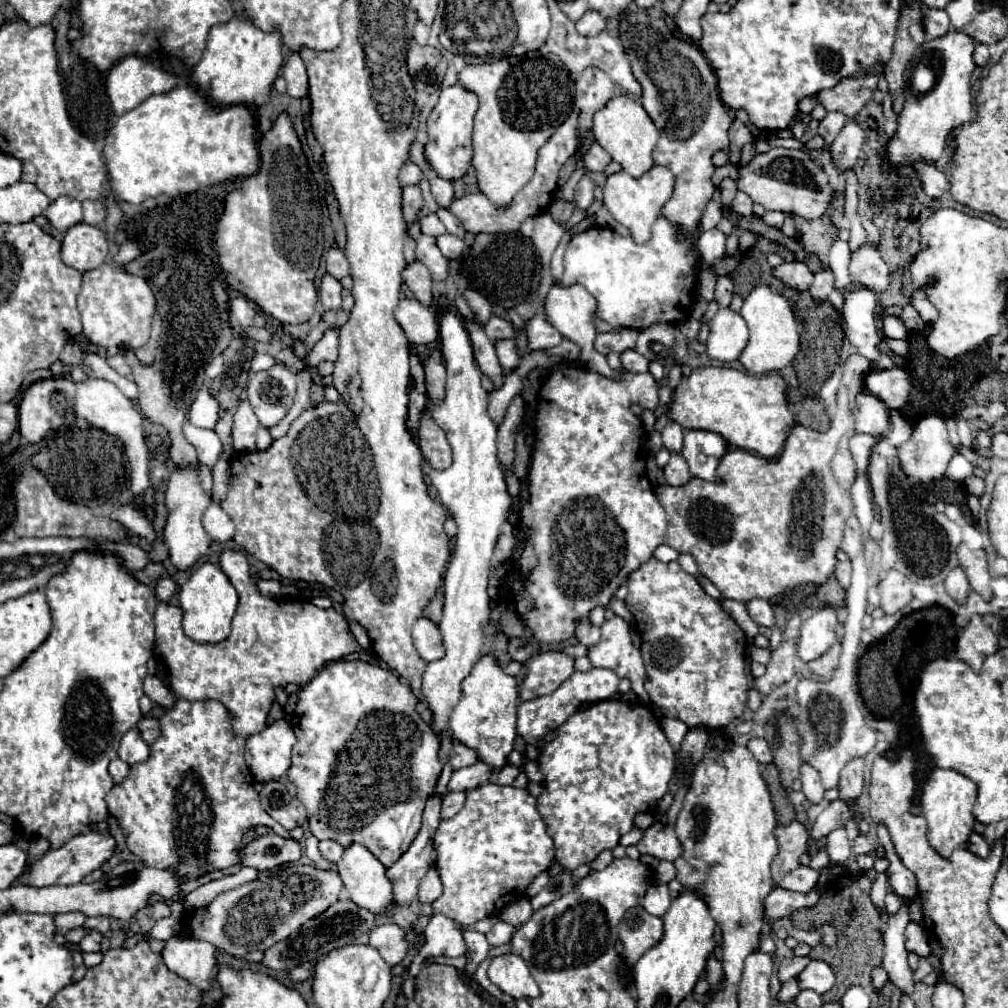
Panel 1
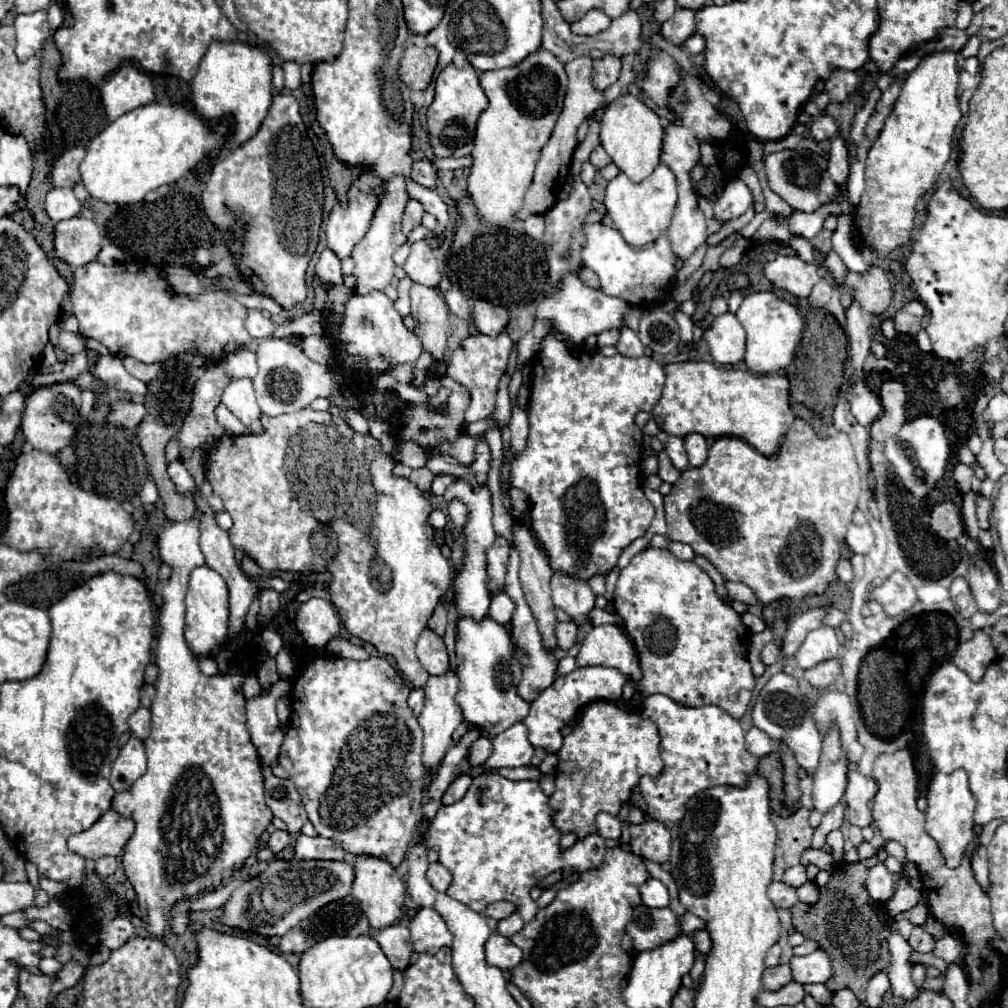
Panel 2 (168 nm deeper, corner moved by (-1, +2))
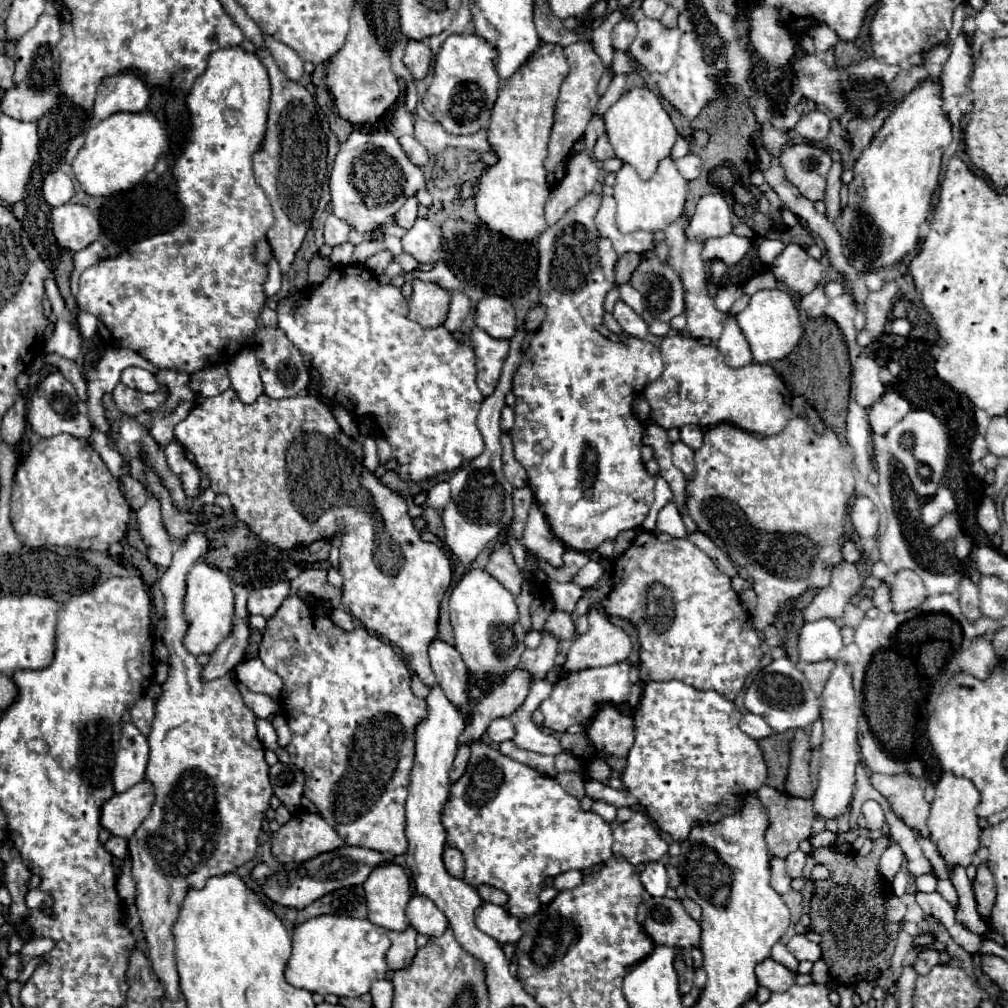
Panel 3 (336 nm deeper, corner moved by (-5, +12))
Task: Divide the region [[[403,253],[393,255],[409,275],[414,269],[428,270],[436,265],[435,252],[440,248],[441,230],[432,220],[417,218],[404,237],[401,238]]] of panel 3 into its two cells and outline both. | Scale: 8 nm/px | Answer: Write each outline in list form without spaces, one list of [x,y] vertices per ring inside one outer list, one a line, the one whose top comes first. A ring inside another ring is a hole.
[[[417,218],[401,238],[403,252],[410,254],[419,263],[430,263],[441,244],[441,230],[432,220]]]
[[[405,252],[393,255],[393,261],[398,262],[407,275],[414,271],[414,269],[428,270],[436,265],[436,261],[434,259],[430,263],[423,264],[419,263],[416,259],[414,259],[414,257]]]

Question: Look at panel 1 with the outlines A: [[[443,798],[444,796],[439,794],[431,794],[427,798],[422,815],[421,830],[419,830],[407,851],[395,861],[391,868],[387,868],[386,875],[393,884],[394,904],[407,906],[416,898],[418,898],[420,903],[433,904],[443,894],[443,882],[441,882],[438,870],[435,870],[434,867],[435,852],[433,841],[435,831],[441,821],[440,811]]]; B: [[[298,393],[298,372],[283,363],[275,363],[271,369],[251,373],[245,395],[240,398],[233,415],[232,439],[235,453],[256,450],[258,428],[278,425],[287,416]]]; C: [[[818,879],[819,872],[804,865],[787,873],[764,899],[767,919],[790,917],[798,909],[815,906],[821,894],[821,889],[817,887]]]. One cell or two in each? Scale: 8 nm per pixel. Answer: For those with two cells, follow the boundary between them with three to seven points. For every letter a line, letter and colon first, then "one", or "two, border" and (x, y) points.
A: two, border (433, 866), (424, 873), (418, 882), (418, 897)
B: two, border (245, 396), (252, 411), (261, 426)
C: two, border (777, 886), (798, 892), (806, 892), (816, 887)

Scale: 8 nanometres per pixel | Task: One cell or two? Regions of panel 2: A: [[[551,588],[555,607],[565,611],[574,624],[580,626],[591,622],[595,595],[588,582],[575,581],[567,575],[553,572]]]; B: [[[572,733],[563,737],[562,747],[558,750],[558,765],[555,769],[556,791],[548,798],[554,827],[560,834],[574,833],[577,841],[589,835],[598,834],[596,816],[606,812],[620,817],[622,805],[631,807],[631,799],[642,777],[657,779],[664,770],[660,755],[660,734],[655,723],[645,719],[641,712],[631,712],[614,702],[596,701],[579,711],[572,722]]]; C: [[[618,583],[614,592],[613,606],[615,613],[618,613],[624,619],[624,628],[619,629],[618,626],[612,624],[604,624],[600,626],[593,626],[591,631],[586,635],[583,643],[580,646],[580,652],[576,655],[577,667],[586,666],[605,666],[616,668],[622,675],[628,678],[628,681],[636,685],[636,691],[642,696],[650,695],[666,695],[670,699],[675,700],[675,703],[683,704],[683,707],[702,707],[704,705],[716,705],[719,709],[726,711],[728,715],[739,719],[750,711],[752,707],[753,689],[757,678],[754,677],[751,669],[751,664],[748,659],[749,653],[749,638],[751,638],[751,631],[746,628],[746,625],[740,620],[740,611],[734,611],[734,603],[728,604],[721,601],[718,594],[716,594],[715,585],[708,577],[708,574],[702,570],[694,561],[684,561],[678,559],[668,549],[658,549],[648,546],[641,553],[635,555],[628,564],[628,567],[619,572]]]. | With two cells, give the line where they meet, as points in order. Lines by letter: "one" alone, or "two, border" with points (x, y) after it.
A: one
B: one
C: two, border (624, 628), (639, 658), (640, 679), (636, 685)

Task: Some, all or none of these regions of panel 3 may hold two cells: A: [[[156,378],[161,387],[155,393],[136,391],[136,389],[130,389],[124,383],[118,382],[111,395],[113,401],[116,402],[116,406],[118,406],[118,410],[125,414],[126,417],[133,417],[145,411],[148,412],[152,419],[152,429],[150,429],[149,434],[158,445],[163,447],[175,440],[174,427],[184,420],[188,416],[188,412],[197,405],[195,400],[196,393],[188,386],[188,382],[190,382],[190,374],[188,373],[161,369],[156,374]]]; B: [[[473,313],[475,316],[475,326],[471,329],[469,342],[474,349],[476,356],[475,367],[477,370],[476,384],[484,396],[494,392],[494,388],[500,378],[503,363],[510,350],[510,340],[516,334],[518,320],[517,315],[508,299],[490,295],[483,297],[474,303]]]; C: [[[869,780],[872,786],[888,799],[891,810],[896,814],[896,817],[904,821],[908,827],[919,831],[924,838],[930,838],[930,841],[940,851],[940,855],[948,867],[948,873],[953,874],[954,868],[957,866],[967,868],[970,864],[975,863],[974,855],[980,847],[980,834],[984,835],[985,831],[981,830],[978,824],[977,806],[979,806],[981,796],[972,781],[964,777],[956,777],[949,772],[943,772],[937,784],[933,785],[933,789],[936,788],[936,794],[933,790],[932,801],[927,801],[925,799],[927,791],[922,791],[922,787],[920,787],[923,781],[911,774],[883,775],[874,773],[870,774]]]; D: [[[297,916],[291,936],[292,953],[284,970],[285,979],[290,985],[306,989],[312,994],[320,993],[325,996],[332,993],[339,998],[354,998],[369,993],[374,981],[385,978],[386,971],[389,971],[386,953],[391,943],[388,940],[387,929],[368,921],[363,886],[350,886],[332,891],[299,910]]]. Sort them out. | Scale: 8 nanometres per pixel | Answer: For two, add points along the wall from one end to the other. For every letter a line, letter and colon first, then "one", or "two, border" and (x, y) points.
A: two, border (161, 386), (168, 391), (168, 396), (158, 408), (147, 411)
B: two, border (475, 326), (479, 326), (495, 338), (508, 340)
C: two, border (931, 801), (926, 819), (929, 836)
D: two, border (366, 918), (324, 913), (296, 923)

